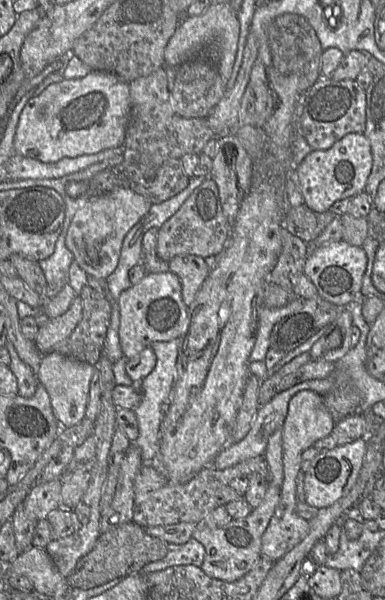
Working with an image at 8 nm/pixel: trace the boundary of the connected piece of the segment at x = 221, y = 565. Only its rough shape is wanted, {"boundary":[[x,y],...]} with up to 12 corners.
{"boundary":[[282,429],[264,452],[261,504],[221,528],[197,523],[202,571],[235,582],[261,558],[284,480]]}

